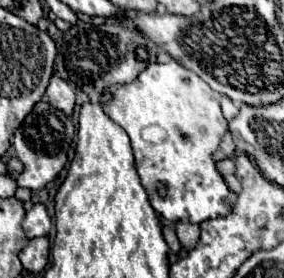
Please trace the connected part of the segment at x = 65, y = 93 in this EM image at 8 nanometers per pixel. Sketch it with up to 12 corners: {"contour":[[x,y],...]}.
{"contour":[[57,75],[47,87],[49,103],[73,115],[75,91]]}

